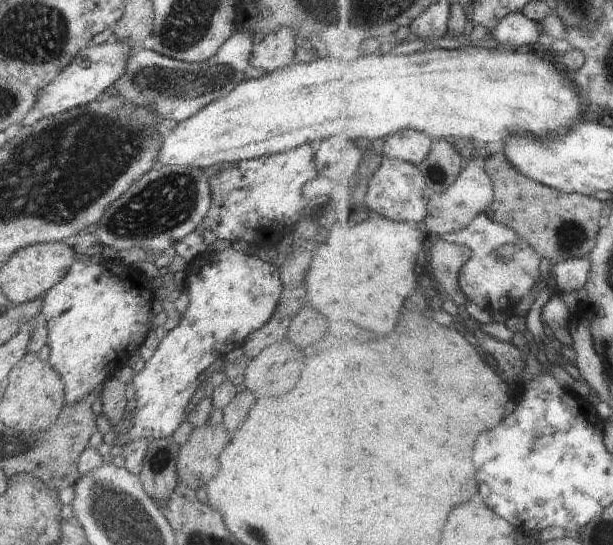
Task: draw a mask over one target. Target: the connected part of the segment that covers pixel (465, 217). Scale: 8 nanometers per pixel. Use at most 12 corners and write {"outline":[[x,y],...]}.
{"outline":[[467,162],[457,183],[433,193],[430,234],[467,230],[494,205],[483,162]]}

